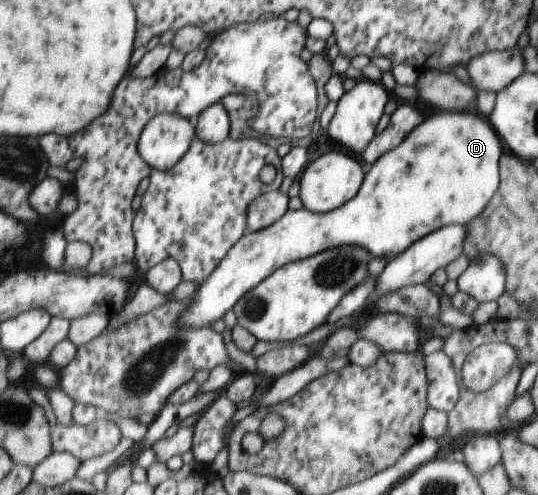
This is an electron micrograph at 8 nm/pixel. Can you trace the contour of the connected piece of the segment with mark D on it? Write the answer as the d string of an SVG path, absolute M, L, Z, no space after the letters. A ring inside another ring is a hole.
M440 111L423 118L395 149L384 153L365 173L363 184L357 194L341 208L329 213L315 213L309 209L289 211L273 226L259 232L246 232L245 236L231 249L228 256L217 266L193 294L191 308L179 318L179 328L207 328L221 320L229 310L245 298L255 286L271 277L273 272L289 263L305 260L326 250L339 246L359 246L372 257L385 258L387 262L407 250L415 241L426 234L449 225L462 226L481 214L489 198L497 188L497 160L501 146L489 124L473 113L463 111Z

